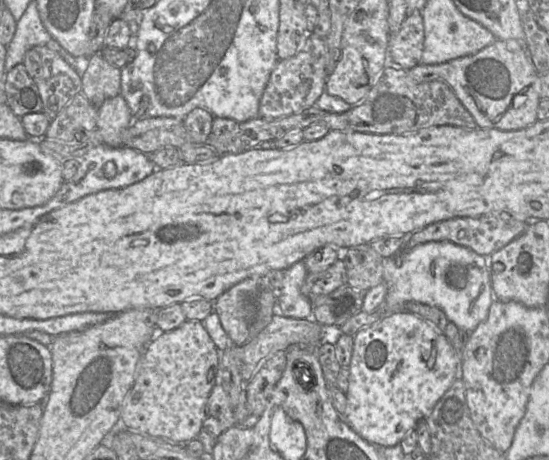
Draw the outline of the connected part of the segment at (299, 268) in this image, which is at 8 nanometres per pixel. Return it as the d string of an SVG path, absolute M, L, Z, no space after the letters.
M302 260L285 270L282 287L277 292L275 314L297 319L312 317L312 303L302 293L302 286L308 273Z

